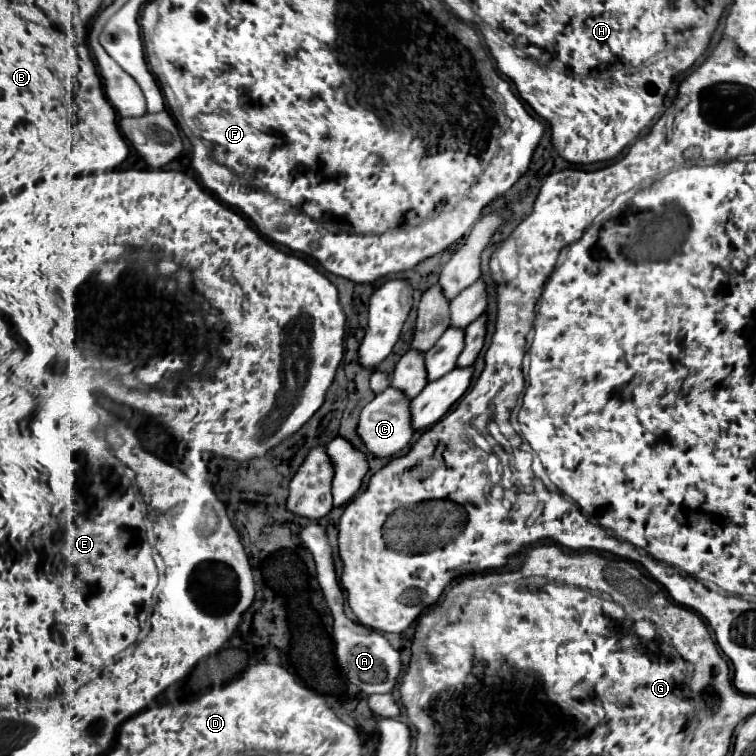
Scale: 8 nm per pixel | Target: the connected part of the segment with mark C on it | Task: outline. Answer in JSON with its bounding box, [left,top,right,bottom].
[357,387,413,457]

